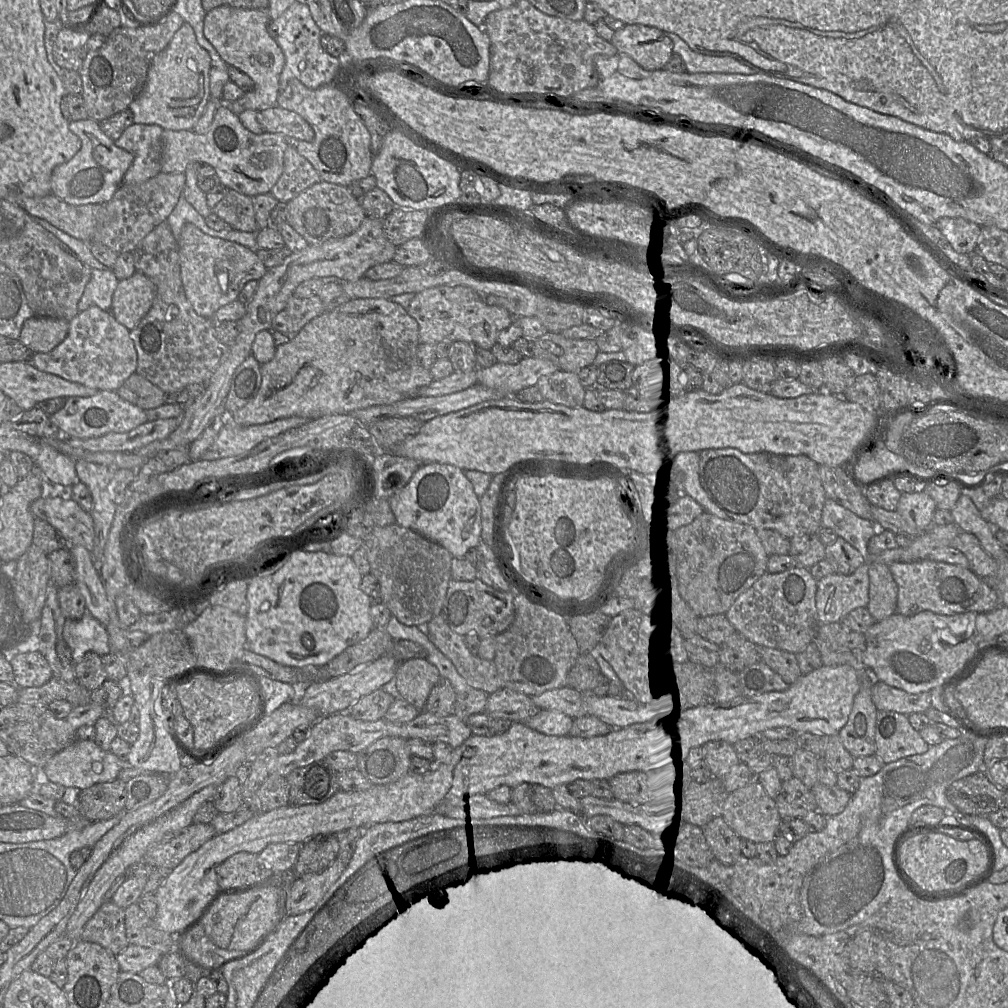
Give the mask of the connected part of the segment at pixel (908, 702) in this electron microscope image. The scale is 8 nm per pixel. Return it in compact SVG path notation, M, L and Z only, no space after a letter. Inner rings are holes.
M875 680L871 698L878 711L894 711L904 715L924 713L931 706L930 692L910 694Z

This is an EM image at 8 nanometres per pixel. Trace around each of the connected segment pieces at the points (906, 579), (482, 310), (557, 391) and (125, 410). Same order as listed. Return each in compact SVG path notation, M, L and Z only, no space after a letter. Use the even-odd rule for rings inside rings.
M929 559L891 563L888 567L898 586L896 613L901 615L912 616L922 611L931 611L939 615L986 613L999 607L996 592L970 568Z
M440 285L416 293L408 313L419 324L420 343L466 341L488 350L497 343L499 332L514 321L508 310L486 304L474 290L466 286Z
M558 370L540 377L536 386L546 401L569 408L583 407L586 388L576 372Z
M101 390L89 397L69 397L64 407L50 416L64 438L89 439L108 433L133 430L147 421L146 411L119 396L116 391Z

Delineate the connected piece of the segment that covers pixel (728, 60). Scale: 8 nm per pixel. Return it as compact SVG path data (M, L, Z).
M667 32L667 35L673 42L673 52L681 56L681 58L683 59L686 65L686 71L688 73L738 73L738 74L761 73L761 72L755 72L750 66L741 63L740 61L738 61L737 59L731 56L712 56L712 55L698 53L692 50L688 46L688 44L684 40L682 40L677 34Z

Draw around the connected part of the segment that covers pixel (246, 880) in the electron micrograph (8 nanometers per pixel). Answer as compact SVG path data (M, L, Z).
M248 852L230 856L216 867L215 872L218 885L222 889L263 884L275 875L262 864L258 854Z

